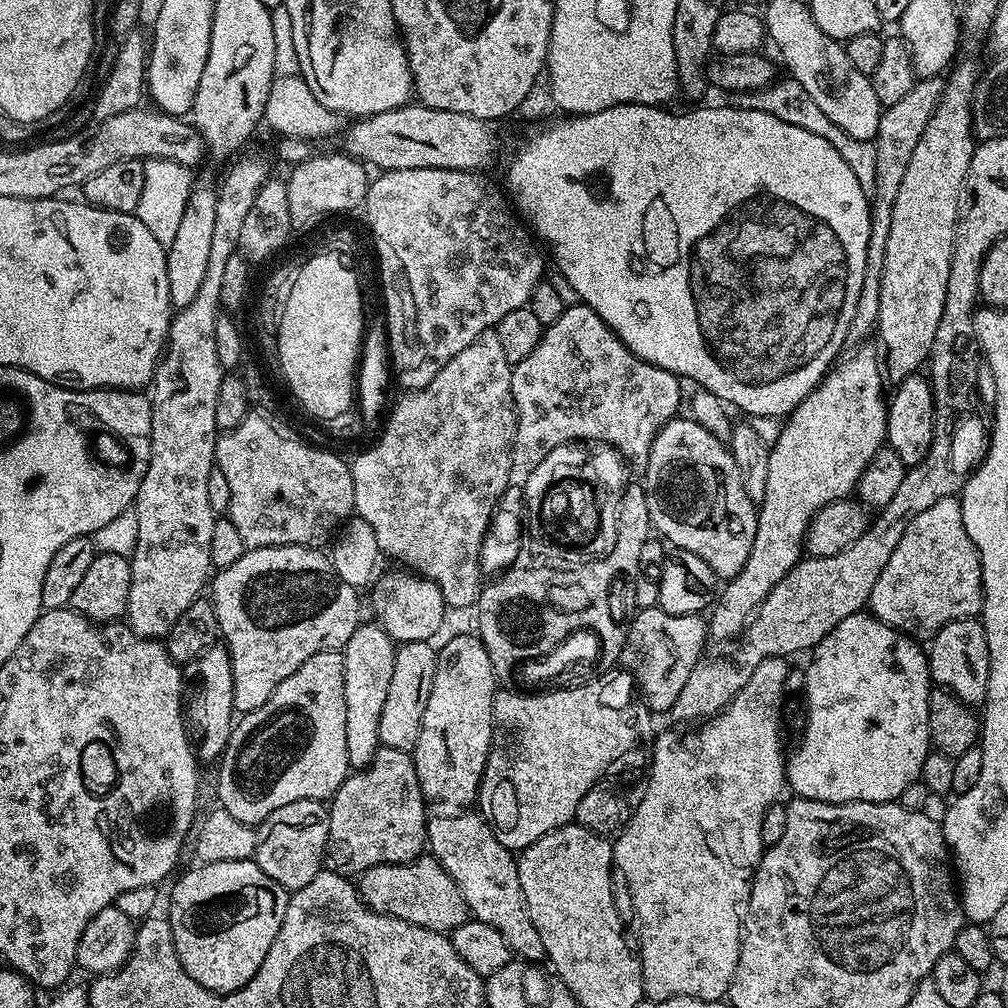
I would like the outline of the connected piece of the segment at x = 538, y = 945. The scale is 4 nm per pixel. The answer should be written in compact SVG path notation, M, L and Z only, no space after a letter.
M473 814L473 816L429 815L426 844L431 855L439 860L441 866L455 880L463 881L464 876L472 876L469 878L468 884L466 880L466 899L468 911L475 919L494 926L494 930L498 930L502 934L502 938L506 938L506 946L509 950L519 959L525 962L543 961L545 959L542 938L538 938L538 930L534 930L534 922L530 922L530 914L524 901L522 882L518 878L518 870L516 869L517 857L506 846L502 846L502 842L498 842L498 838L494 838L494 830L483 816L479 814Z

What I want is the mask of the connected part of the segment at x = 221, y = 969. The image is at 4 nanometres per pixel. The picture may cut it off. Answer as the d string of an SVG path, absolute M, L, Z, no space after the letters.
M255 859L238 862L214 862L195 866L172 888L172 897L168 900L166 918L174 934L174 950L190 978L206 990L225 993L237 992L254 974L258 966L270 954L274 938L286 918L286 906L290 895L289 889L283 888L274 878L270 878L256 864Z

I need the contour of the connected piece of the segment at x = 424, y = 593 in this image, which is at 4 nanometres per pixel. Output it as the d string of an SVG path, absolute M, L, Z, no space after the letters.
M411 570L396 571L400 572L388 572L375 581L376 589L372 592L372 604L376 607L375 623L386 630L391 640L400 644L419 640L431 641L432 635L444 624L446 605L442 598L442 590L438 590L434 582Z

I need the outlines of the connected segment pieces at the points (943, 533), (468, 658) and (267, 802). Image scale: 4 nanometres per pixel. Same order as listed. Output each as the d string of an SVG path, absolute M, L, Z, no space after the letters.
M956 496L942 498L942 502L934 502L906 526L906 534L894 546L894 554L886 562L882 574L878 574L878 582L874 582L874 590L867 602L873 616L886 622L891 628L913 638L931 638L942 626L955 620L971 620L981 615L984 607L984 587L982 586L982 566L978 558L978 550L964 529L962 510Z
M479 635L452 636L444 645L439 645L436 653L436 673L434 686L430 686L430 702L426 702L426 714L422 714L422 734L418 734L418 742L414 749L414 759L418 770L418 782L422 786L425 797L429 801L441 800L444 804L468 804L477 799L480 790L480 775L488 761L488 751L492 745L492 703L498 691L498 681L494 674L494 666L490 662L490 654L486 654L486 646L480 641Z
M335 651L314 654L314 658L306 658L306 662L302 662L302 666L298 666L298 670L294 674L290 674L290 678L283 680L274 690L274 694L270 694L268 701L262 706L258 706L258 710L243 713L235 721L232 737L223 756L218 761L218 767L220 767L220 777L216 780L216 792L220 795L219 807L234 814L234 818L238 818L238 822L259 826L267 816L274 814L274 810L282 810L282 806L290 806L290 802L299 800L331 801L332 795L342 786L344 779L350 775L346 758L346 694L344 693L343 655L339 651Z

